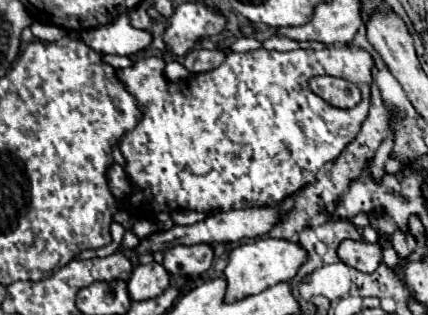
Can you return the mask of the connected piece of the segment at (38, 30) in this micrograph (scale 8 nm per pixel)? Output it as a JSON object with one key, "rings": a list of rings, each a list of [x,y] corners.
{"rings":[[[32,23],[30,29],[32,29],[34,37],[38,37],[40,41],[54,41],[56,31],[60,31],[56,25],[42,25],[42,23]]]}

